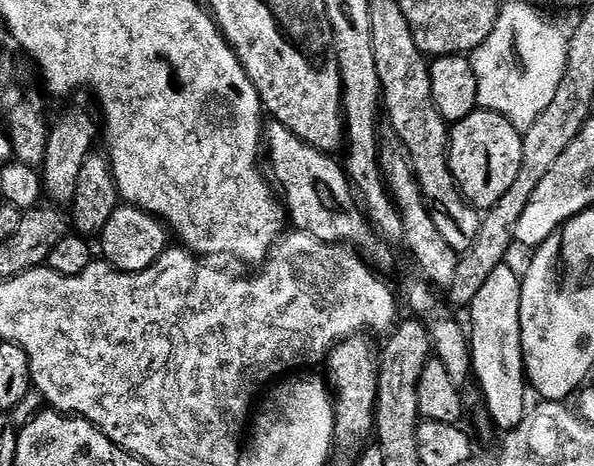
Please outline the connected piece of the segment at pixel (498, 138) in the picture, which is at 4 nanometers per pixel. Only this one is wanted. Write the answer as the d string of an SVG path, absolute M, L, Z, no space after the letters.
M478 108L452 126L448 134L447 160L453 184L458 190L461 188L460 196L478 211L490 211L507 195L524 163L522 134L505 117Z

